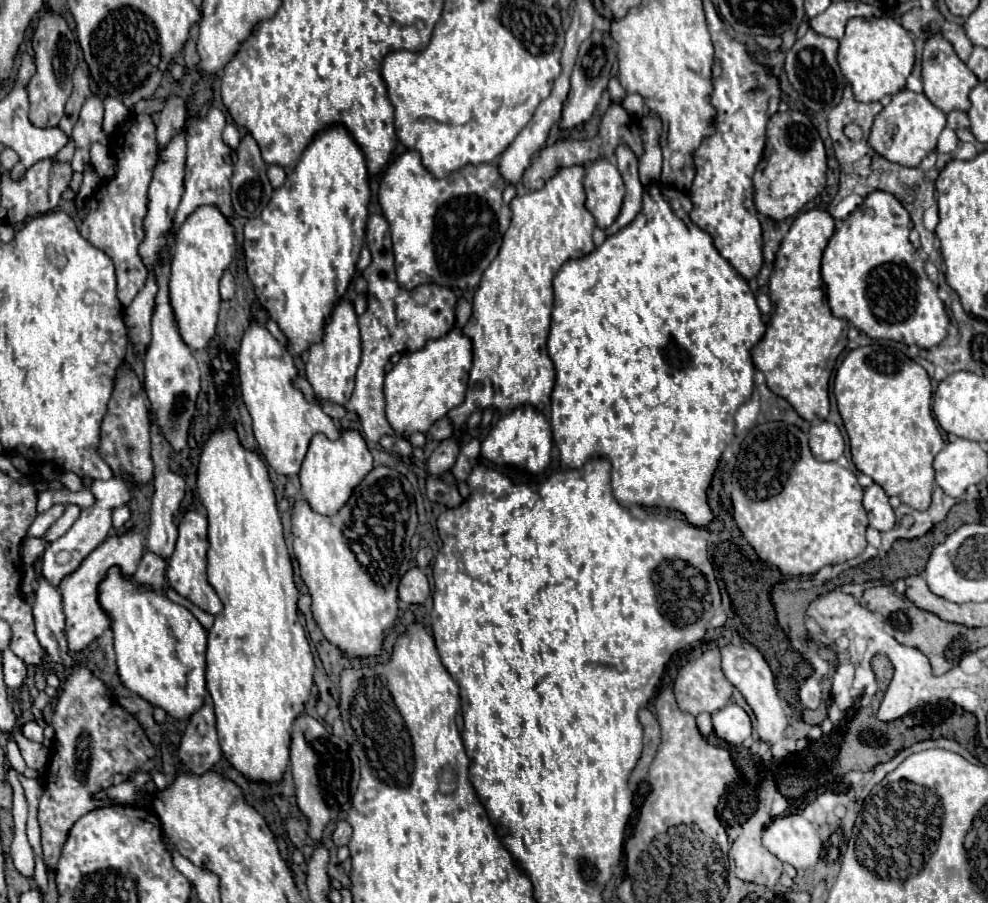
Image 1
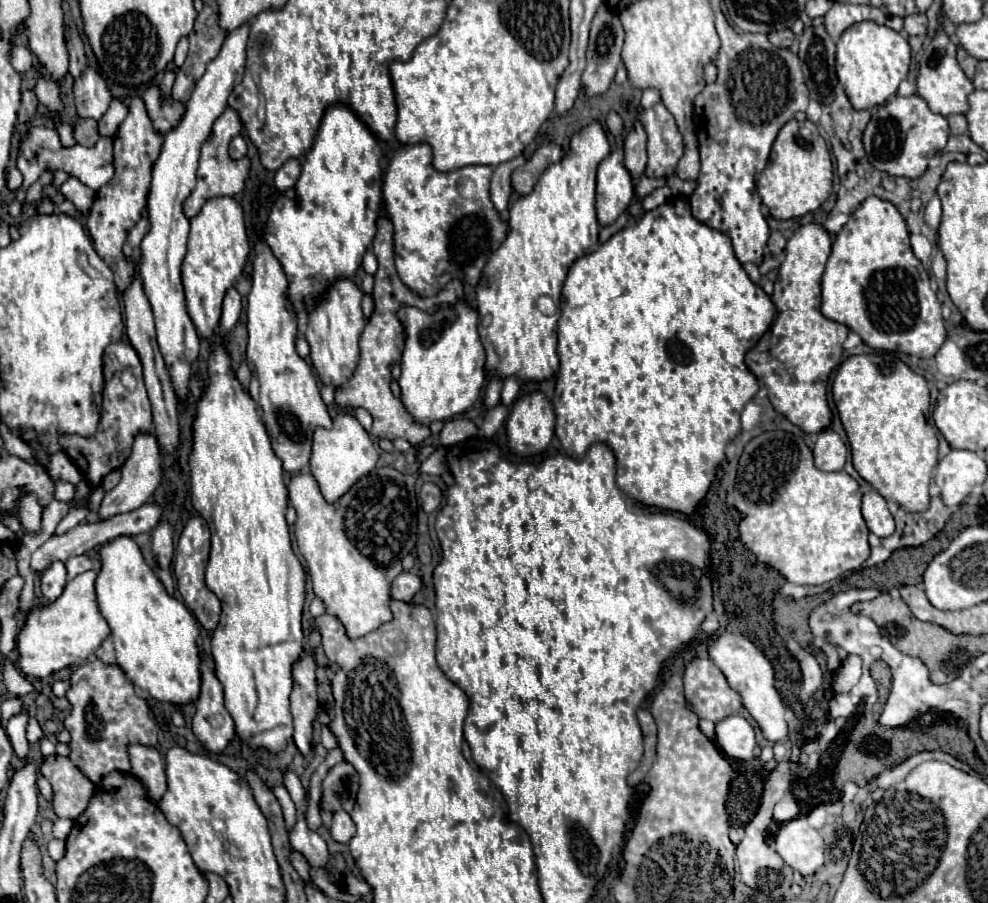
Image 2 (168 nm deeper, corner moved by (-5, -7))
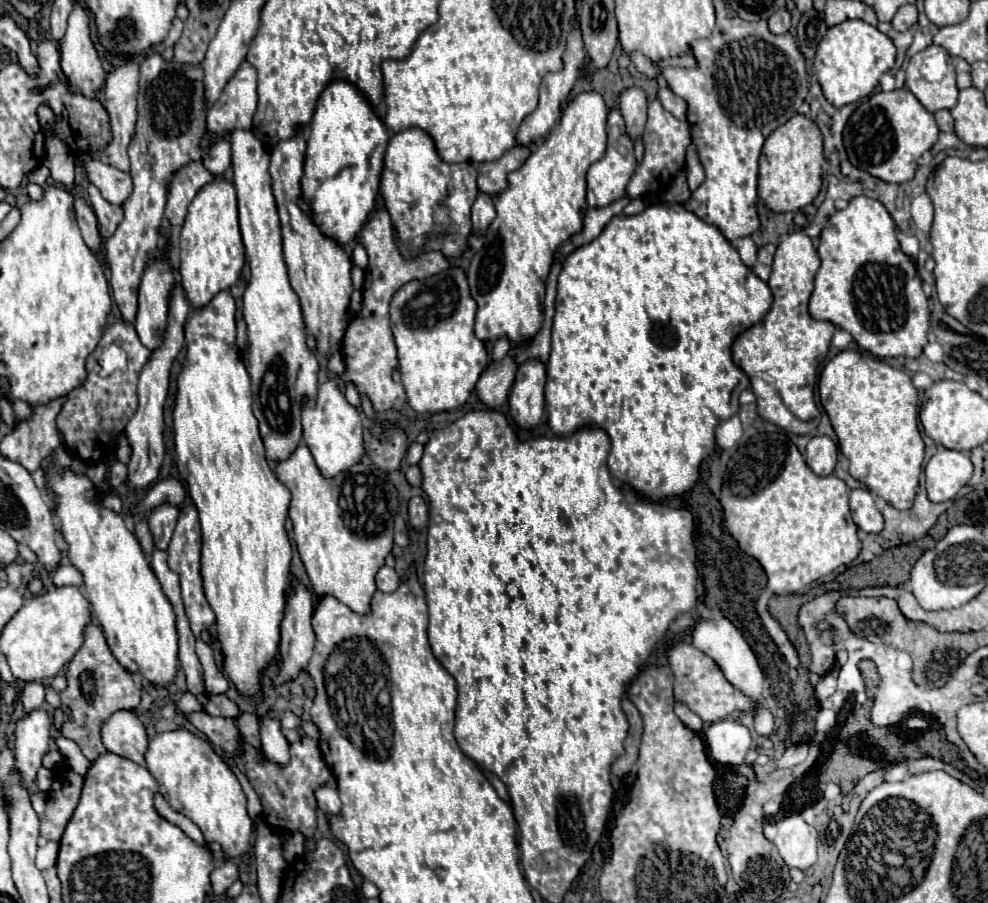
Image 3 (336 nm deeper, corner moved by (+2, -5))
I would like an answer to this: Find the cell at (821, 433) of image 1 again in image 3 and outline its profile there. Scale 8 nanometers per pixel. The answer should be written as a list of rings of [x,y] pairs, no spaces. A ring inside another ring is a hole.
[[[813,436],[807,444],[807,464],[809,468],[819,474],[827,476],[833,474],[833,468],[837,464],[837,446],[829,436]]]

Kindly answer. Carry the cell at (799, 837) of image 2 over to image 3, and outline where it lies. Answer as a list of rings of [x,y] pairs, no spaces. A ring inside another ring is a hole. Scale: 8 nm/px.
[[[791,814],[777,824],[775,846],[789,868],[807,870],[817,862],[819,834],[799,814]]]

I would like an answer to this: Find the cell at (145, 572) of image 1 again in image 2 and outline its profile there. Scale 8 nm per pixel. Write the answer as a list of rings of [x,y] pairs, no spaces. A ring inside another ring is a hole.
[[[166,520],[160,522],[152,532],[152,552],[162,568],[170,568],[172,564],[172,554],[174,554],[172,534],[174,534],[174,528]]]

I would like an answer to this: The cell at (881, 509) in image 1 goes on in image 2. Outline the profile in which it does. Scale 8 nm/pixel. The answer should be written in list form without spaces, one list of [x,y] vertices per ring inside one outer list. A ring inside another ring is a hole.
[[[868,492],[862,498],[862,516],[866,520],[866,526],[876,536],[884,538],[894,532],[894,518],[888,510],[886,500],[878,492]]]

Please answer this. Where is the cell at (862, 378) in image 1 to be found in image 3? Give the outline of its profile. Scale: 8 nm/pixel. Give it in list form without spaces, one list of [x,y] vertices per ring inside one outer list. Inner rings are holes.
[[[845,350],[825,364],[819,378],[819,396],[837,434],[839,448],[849,460],[849,474],[869,488],[877,510],[881,514],[885,506],[909,510],[925,458],[917,422],[919,396],[911,378],[867,352]]]

